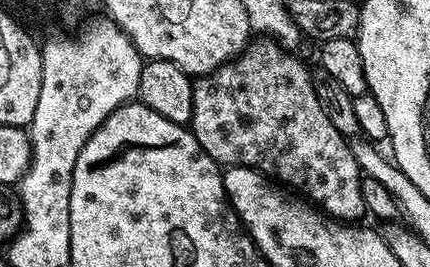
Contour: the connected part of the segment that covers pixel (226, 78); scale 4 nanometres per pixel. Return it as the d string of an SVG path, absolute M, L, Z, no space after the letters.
M265 37L251 38L246 48L208 75L194 79L192 117L189 128L196 141L223 168L247 167L267 179L301 193L315 207L339 221L358 221L367 214L361 183L364 174L358 167L347 136L332 125L320 105L314 88L315 76L289 50Z

